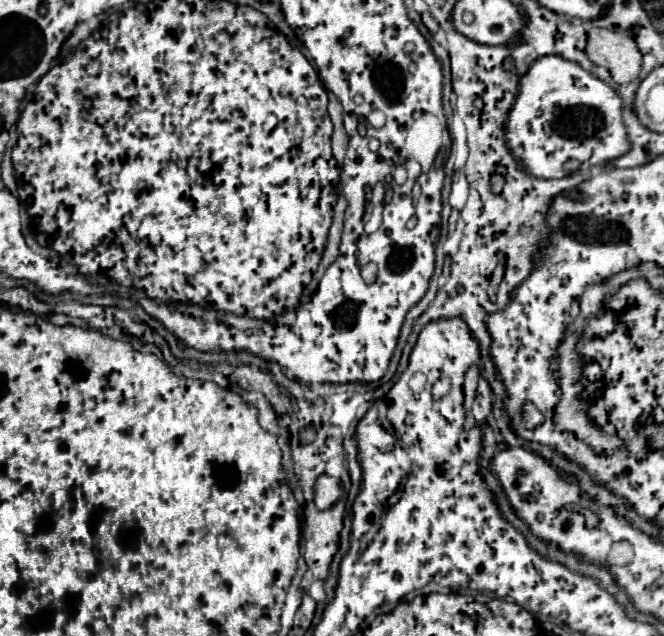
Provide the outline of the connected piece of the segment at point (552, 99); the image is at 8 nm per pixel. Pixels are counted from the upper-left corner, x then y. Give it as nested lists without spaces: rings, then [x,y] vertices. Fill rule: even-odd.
[[[543,56],[535,60],[519,78],[519,92],[505,122],[505,144],[519,166],[535,178],[563,178],[571,172],[585,172],[591,164],[603,164],[629,150],[617,92],[579,64],[561,56]]]

